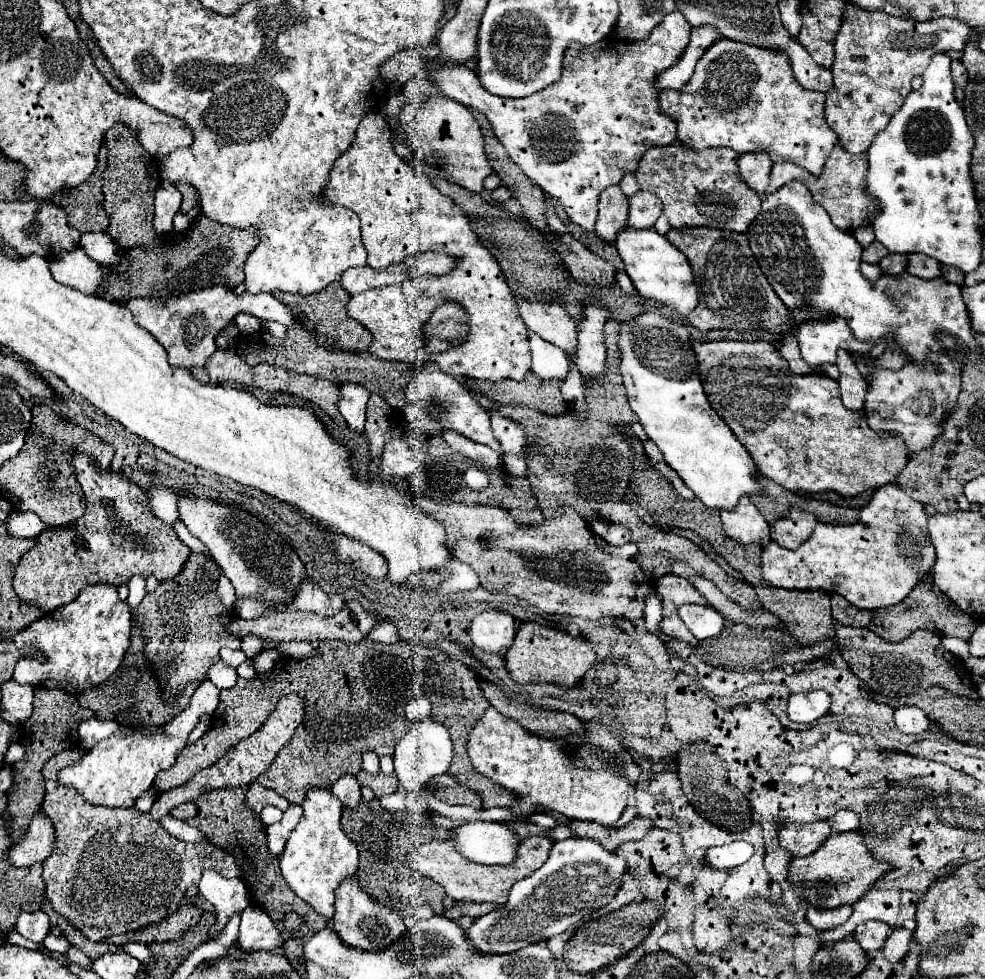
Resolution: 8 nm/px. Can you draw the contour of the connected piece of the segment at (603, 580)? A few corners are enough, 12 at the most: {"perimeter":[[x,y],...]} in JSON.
{"perimeter":[[435,504],[491,594],[587,620],[643,616],[637,544],[571,506],[541,526]]}

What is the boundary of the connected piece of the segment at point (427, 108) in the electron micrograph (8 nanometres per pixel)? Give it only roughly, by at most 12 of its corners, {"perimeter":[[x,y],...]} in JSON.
{"perimeter":[[433,96],[403,108],[417,160],[445,158],[453,182],[482,192],[497,174],[469,108]]}

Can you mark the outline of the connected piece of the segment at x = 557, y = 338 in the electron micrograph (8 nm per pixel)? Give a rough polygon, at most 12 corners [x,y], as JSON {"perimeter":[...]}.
{"perimeter":[[517,298],[543,340],[577,354],[577,322],[553,302]]}

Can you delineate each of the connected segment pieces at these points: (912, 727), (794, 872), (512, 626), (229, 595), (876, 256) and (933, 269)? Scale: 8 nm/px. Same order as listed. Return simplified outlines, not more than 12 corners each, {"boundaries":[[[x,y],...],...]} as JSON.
{"boundaries":[[[917,706],[897,708],[895,728],[901,734],[921,734],[929,718]],[[859,832],[831,834],[791,860],[799,900],[855,904],[889,864]],[[483,612],[471,640],[485,654],[505,654],[517,622],[505,612]],[[219,572],[217,594],[225,608],[235,610],[235,588]],[[875,240],[865,248],[863,262],[877,264],[889,250]],[[923,254],[907,256],[907,272],[919,278],[941,276],[941,264]]]}

